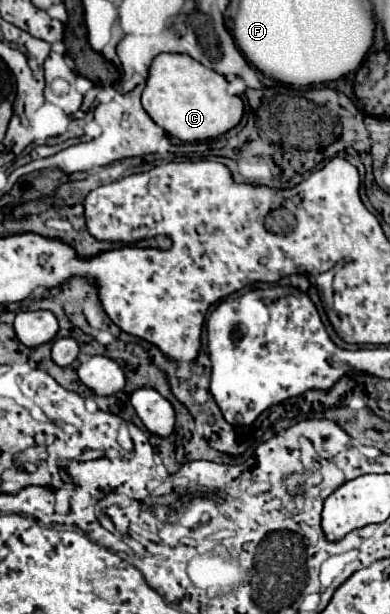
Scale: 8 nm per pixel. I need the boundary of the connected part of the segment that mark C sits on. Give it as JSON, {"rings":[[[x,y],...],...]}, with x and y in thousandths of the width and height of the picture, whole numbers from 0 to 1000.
{"rings":[[[408,88],[387,101],[367,176],[433,221],[474,231],[556,225],[603,208],[623,189],[623,163],[582,150],[582,130],[479,88]]]}

